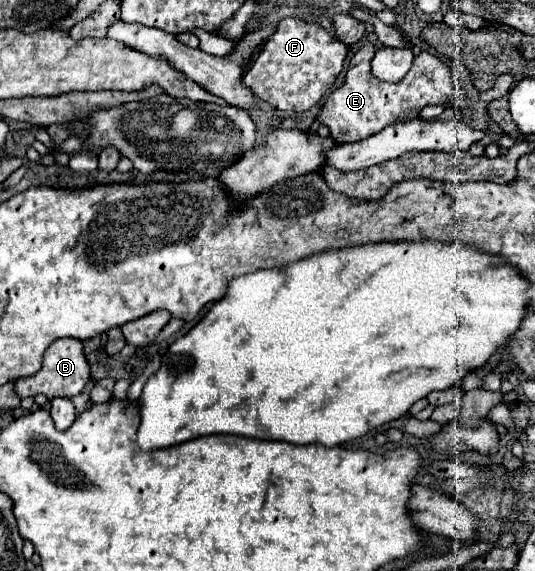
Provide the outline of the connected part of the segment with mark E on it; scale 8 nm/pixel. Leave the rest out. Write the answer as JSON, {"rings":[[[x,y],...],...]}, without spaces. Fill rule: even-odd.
{"rings":[[[371,44],[361,46],[361,50],[351,58],[351,64],[345,74],[345,82],[335,92],[331,92],[331,96],[325,100],[325,104],[321,106],[321,112],[317,116],[317,120],[331,130],[331,136],[337,138],[339,144],[357,142],[367,136],[373,136],[393,122],[415,120],[415,118],[419,118],[421,108],[425,108],[429,104],[445,106],[445,104],[453,102],[453,104],[461,106],[463,110],[467,110],[471,106],[467,96],[463,94],[463,90],[459,90],[455,84],[457,80],[455,80],[453,68],[447,62],[441,62],[431,52],[423,50],[415,58],[405,80],[401,80],[399,84],[381,82],[371,74],[371,59],[375,53],[375,47]]]}

